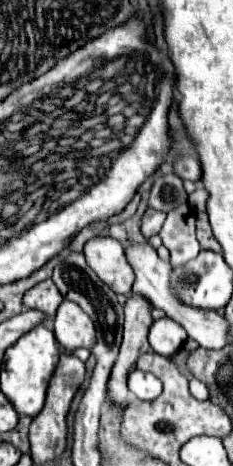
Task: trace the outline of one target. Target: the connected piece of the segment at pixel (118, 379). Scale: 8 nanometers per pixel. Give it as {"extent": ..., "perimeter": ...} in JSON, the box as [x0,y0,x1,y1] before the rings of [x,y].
{"extent":[108,293,152,407],"perimeter":[[[130,293],[124,303],[124,339],[120,345],[120,355],[112,367],[110,381],[108,381],[108,397],[114,397],[114,401],[124,407],[128,403],[128,385],[126,377],[134,369],[138,357],[146,351],[150,351],[148,345],[148,331],[152,325],[152,305],[144,297],[138,297],[136,293]]]}

